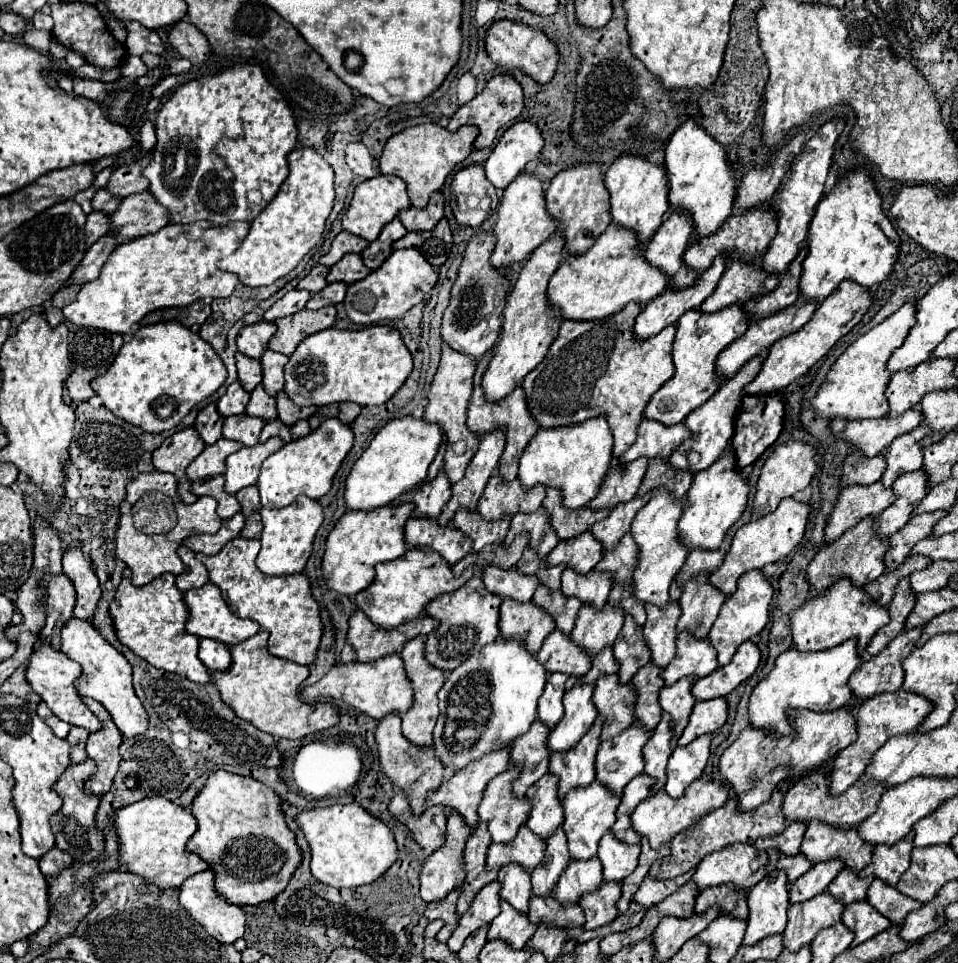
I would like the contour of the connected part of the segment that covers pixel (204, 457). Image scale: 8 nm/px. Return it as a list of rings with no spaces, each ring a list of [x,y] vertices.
[[[219,438],[215,444],[205,446],[205,450],[191,462],[191,466],[187,468],[187,478],[193,482],[193,480],[203,480],[223,474],[225,458],[241,448],[243,448],[241,442]]]

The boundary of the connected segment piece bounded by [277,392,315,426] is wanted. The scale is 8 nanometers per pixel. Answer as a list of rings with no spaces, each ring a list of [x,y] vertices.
[[[279,392],[277,394],[277,412],[279,412],[279,420],[285,424],[285,426],[293,426],[295,422],[299,420],[307,420],[315,408],[297,408],[285,392]]]

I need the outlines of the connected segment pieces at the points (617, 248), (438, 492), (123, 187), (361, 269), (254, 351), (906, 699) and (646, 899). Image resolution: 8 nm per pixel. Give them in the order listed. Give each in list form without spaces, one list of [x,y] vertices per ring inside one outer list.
[[[613,224],[597,238],[595,246],[581,256],[567,256],[557,272],[551,276],[547,298],[553,308],[559,308],[563,320],[601,320],[615,316],[629,302],[645,308],[653,298],[657,298],[667,288],[667,276],[649,266],[639,254],[641,248],[633,232],[625,228],[615,228]]]
[[[441,470],[435,480],[431,480],[425,486],[421,486],[417,492],[409,492],[409,494],[401,496],[399,500],[401,502],[413,502],[415,504],[415,516],[435,520],[441,514],[443,506],[451,498],[449,486],[451,486],[451,482],[445,476],[445,472]]]
[[[151,152],[145,158],[137,160],[135,166],[127,164],[127,166],[121,166],[121,168],[113,170],[107,190],[111,194],[117,194],[117,196],[129,196],[129,194],[147,190],[149,188],[149,180],[145,176],[141,176],[141,172],[147,168],[149,160],[151,160]]]
[[[349,254],[343,256],[335,266],[331,266],[329,274],[327,274],[327,282],[345,282],[345,284],[353,284],[361,278],[365,278],[371,270],[363,264],[359,254]]]
[[[265,320],[245,326],[237,336],[239,352],[243,352],[249,358],[259,358],[267,350],[267,342],[275,334],[275,330],[275,324]]]
[[[897,690],[897,692],[883,692],[877,694],[869,700],[865,700],[855,714],[855,726],[857,726],[857,740],[849,744],[845,750],[841,750],[835,758],[833,772],[831,772],[831,784],[829,784],[829,794],[837,796],[843,794],[849,786],[853,786],[861,774],[865,772],[867,764],[871,762],[871,756],[891,738],[899,734],[911,734],[927,716],[931,710],[931,702],[923,700],[923,696],[917,696],[913,692]]]
[[[693,872],[689,874],[683,874],[683,876],[677,876],[673,880],[653,880],[653,878],[645,878],[641,888],[637,890],[637,894],[633,896],[633,902],[641,904],[643,908],[651,908],[655,906],[657,902],[663,902],[669,894],[677,892],[683,884],[687,884],[691,880]]]

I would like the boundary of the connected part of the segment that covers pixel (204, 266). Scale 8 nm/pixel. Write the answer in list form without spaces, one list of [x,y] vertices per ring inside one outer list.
[[[249,222],[195,228],[195,232],[191,228],[191,224],[167,224],[155,234],[119,244],[105,262],[99,278],[85,282],[77,298],[63,308],[65,320],[77,326],[127,334],[131,324],[157,308],[183,308],[195,300],[231,296],[239,280],[219,270],[217,260],[237,250],[249,232]]]

